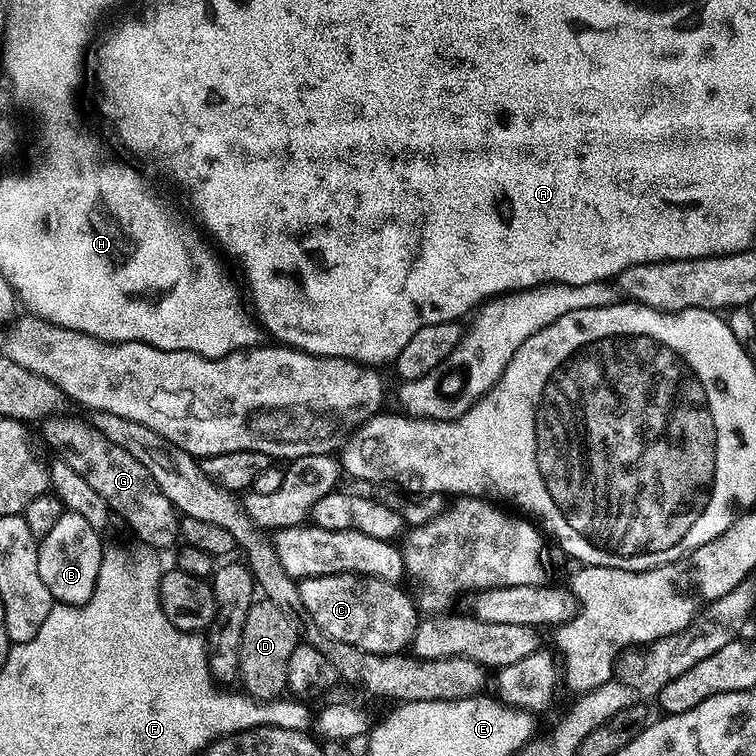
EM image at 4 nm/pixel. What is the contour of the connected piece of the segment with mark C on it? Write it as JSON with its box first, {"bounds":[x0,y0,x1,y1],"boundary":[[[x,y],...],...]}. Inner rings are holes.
{"bounds":[299,572,418,656],"boundary":[[[353,572],[308,576],[299,581],[300,605],[307,619],[330,638],[358,646],[380,656],[400,654],[411,645],[418,615],[416,604],[400,589],[399,583],[387,584],[373,576],[356,576]]]}

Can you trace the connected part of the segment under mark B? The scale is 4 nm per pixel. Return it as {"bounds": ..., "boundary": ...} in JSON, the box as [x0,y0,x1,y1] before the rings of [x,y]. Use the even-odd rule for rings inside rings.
{"bounds":[38,511,105,606],"boundary":[[[65,511],[62,514],[62,518],[58,518],[58,522],[50,529],[50,534],[46,534],[43,540],[38,544],[38,574],[42,574],[42,582],[46,582],[46,590],[50,590],[53,601],[58,604],[75,604],[77,606],[84,604],[91,598],[96,589],[96,583],[98,582],[98,570],[102,566],[102,554],[105,550],[105,545],[100,544],[102,539],[101,533],[94,530],[94,526],[90,526],[90,522],[86,522],[86,518],[82,518],[82,514],[74,514],[70,511]]]}

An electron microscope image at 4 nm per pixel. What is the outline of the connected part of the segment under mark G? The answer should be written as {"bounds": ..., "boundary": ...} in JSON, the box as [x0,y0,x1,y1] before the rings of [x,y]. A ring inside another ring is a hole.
{"bounds":[42,414,181,548],"boundary":[[[61,414],[49,418],[43,421],[42,428],[53,444],[62,451],[60,453],[67,454],[68,465],[78,470],[78,474],[82,474],[82,478],[86,478],[86,482],[90,482],[90,486],[94,486],[94,490],[98,490],[98,494],[106,498],[109,509],[115,515],[117,512],[136,531],[138,539],[145,540],[152,548],[168,548],[172,543],[177,543],[180,540],[181,517],[170,498],[162,494],[158,482],[150,478],[150,470],[146,470],[146,466],[142,466],[138,458],[126,454],[126,450],[110,450],[108,440],[102,438],[102,434],[98,434],[98,430],[94,430],[87,419],[74,420],[67,416]]]}

